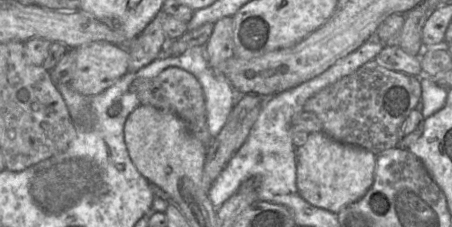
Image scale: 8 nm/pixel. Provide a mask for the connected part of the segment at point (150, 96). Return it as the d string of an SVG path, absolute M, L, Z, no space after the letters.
M170 67L153 78L136 79L130 90L136 94L141 105L153 106L159 110L176 114L185 122L189 132L206 148L212 142L213 137L208 130L203 88L193 74L182 68Z

